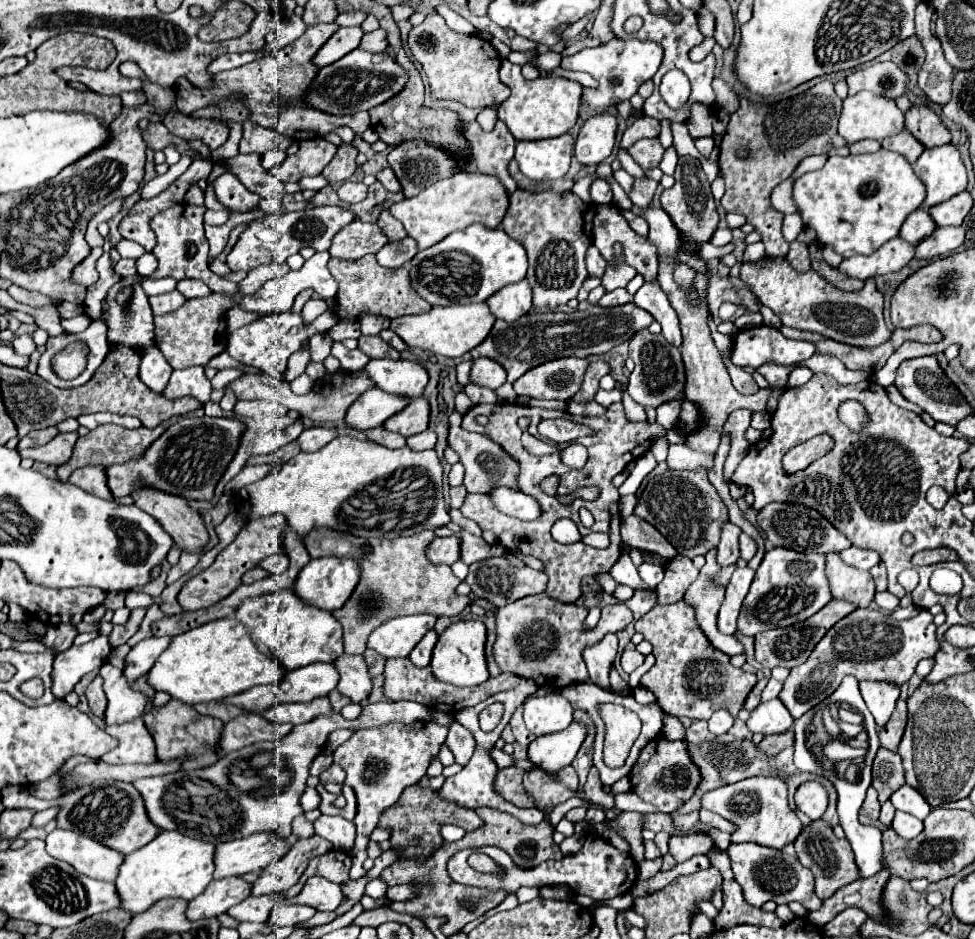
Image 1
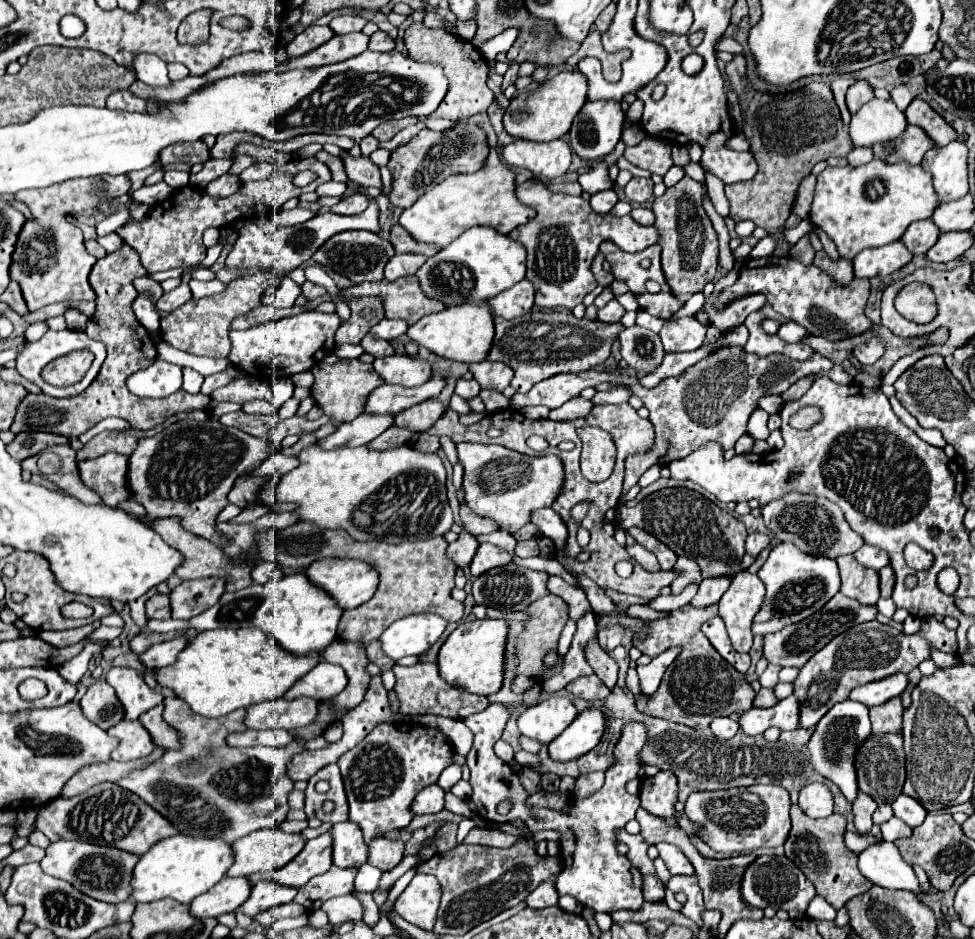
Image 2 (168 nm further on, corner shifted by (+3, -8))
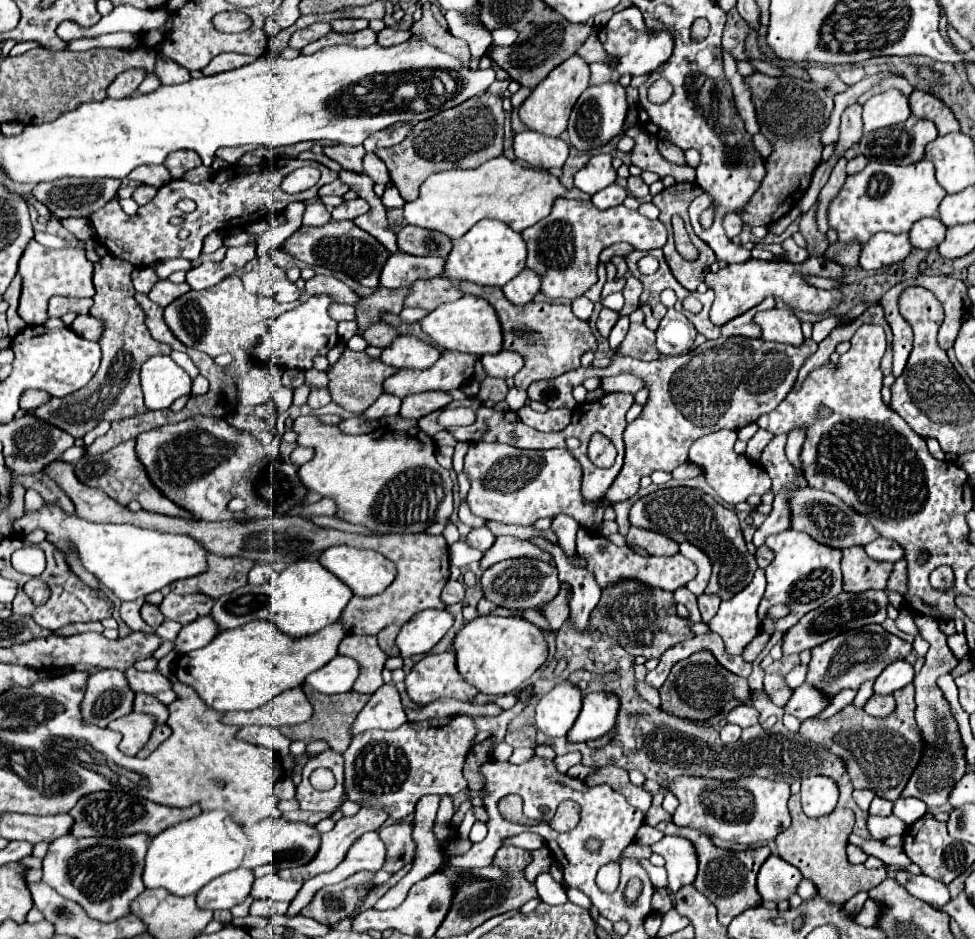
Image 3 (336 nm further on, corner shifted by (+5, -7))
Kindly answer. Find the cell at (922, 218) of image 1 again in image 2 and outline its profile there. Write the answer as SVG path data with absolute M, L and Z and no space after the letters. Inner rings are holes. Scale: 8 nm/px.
M920 220L920 224L910 224L908 232L904 232L902 242L912 254L928 252L940 236L940 230L932 220Z

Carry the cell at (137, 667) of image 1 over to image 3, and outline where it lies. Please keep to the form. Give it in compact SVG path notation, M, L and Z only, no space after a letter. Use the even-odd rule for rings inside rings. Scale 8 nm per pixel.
M206 615L206 617L200 617L188 625L182 627L182 631L178 633L176 637L176 647L174 651L176 653L188 653L188 651L194 651L194 649L200 649L200 647L206 647L216 635L218 635L218 625L216 621Z

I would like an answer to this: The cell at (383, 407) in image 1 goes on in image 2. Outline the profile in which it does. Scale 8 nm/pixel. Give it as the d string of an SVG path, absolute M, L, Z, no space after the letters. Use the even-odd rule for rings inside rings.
M430 378L428 384L422 384L420 388L396 388L396 386L384 384L368 396L364 412L372 414L372 416L380 416L380 414L396 416L404 408L410 408L424 400L436 398L442 388L444 388L442 378Z

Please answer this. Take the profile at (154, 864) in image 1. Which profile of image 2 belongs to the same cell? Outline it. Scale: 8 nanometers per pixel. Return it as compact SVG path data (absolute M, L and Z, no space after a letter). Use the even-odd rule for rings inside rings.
M176 834L172 838L154 844L134 866L130 898L140 902L154 902L162 898L174 898L182 904L190 904L196 896L210 890L224 878L224 872L232 864L232 846L220 838L196 838Z

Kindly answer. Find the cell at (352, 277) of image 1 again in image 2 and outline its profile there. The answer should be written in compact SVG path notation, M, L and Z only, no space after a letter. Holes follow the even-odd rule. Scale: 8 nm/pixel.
M404 276L394 282L378 280L378 282L360 282L348 288L342 288L346 298L362 298L362 296L378 296L384 306L384 314L390 320L406 320L408 324L418 322L422 316L444 310L444 304L438 300L424 298L420 292L418 280L414 276Z

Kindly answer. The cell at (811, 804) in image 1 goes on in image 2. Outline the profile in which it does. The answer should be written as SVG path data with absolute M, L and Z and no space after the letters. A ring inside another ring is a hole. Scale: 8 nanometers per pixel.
M806 784L800 790L798 806L810 818L826 818L832 814L832 808L834 808L832 792L824 784Z

